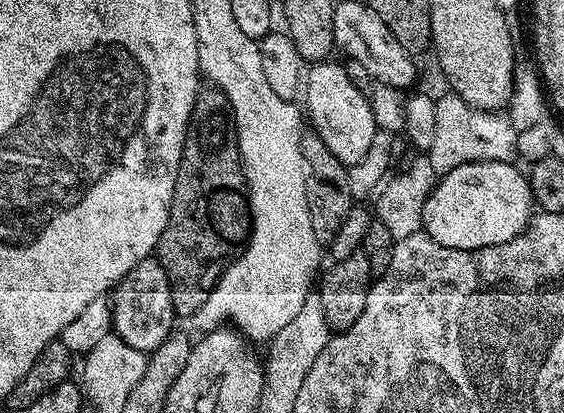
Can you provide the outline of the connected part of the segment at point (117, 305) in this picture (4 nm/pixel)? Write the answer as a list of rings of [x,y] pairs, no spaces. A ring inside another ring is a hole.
[[[148,257],[137,261],[129,273],[113,288],[111,300],[111,326],[114,334],[125,341],[125,345],[133,345],[133,349],[150,353],[165,341],[176,330],[177,316],[173,309],[173,293],[169,285],[169,277],[159,264],[158,258]]]

